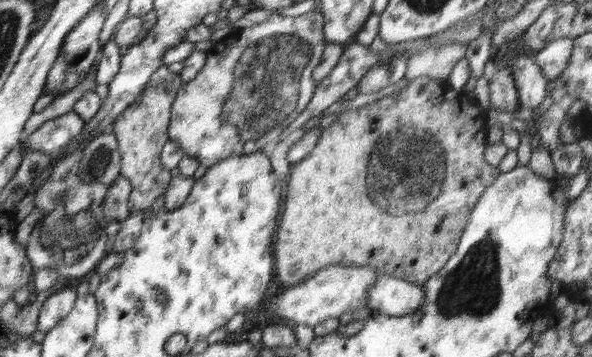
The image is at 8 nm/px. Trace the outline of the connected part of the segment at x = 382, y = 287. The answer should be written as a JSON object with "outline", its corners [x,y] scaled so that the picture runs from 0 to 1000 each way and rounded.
{"outline":[[[642,768],[637,787],[620,807],[620,857],[628,874],[642,874],[659,885],[682,885],[699,874],[716,852],[715,798],[696,796]]]}

